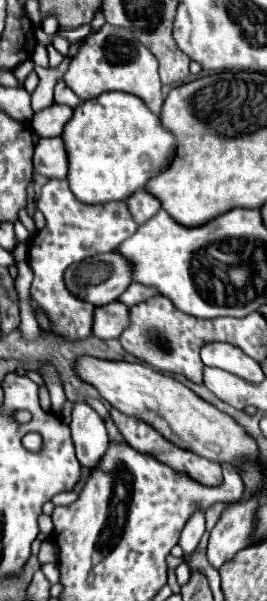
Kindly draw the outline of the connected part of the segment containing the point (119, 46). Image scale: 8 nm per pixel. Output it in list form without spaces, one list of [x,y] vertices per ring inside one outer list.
[[[105,24],[99,32],[93,32],[91,36],[87,36],[85,44],[79,48],[77,56],[71,60],[63,80],[81,100],[95,98],[101,92],[121,90],[141,98],[153,114],[159,114],[163,106],[157,60],[127,28],[121,28],[121,26]]]

